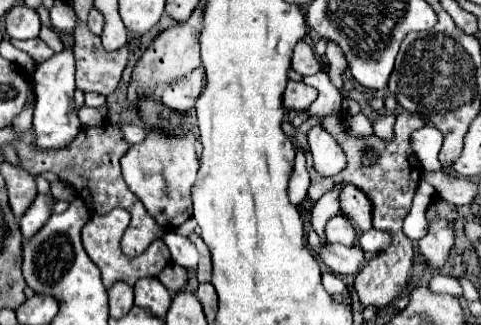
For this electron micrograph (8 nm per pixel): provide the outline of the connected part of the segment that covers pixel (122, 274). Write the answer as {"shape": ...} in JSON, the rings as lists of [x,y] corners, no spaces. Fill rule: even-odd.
{"shape":[[[115,209],[111,211],[109,215],[103,215],[103,217],[91,217],[83,231],[81,231],[81,241],[83,241],[83,247],[85,247],[85,253],[91,257],[91,261],[101,269],[101,275],[103,275],[103,285],[109,289],[113,283],[117,281],[125,281],[127,285],[133,285],[137,279],[141,277],[157,277],[163,267],[169,263],[169,249],[167,245],[157,239],[155,243],[151,243],[151,247],[147,247],[147,251],[139,257],[127,257],[123,251],[121,251],[121,235],[125,233],[125,229],[129,227],[129,221],[131,221],[131,215],[129,211],[123,211],[123,209]]]}

